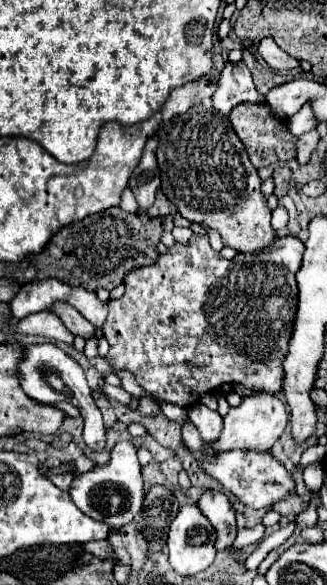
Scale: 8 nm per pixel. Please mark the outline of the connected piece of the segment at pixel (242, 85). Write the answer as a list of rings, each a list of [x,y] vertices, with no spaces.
[[[243,61],[227,63],[221,71],[217,91],[213,93],[213,107],[219,113],[227,115],[235,105],[245,101],[259,103],[263,101],[263,97],[257,93],[251,79],[251,71],[245,67]]]

